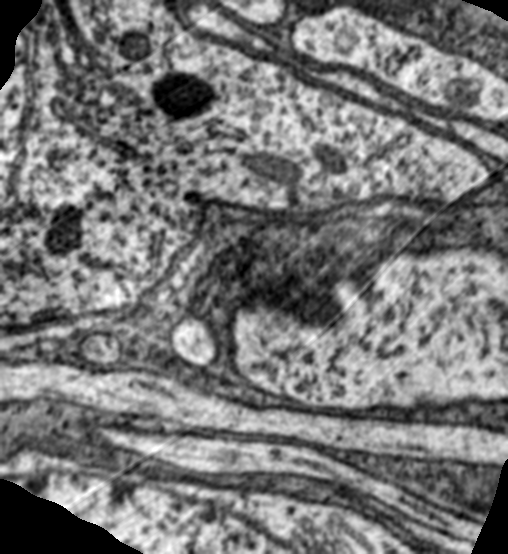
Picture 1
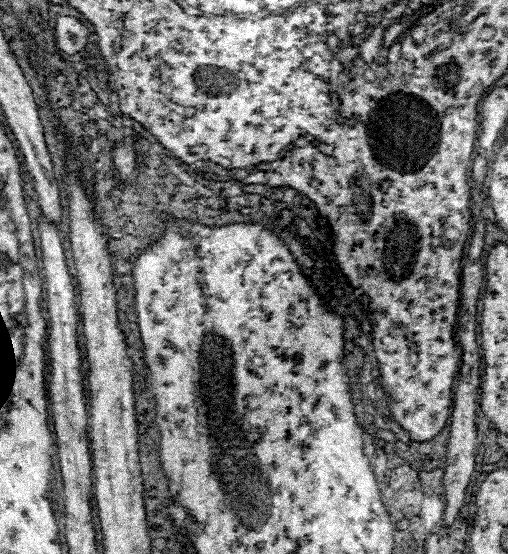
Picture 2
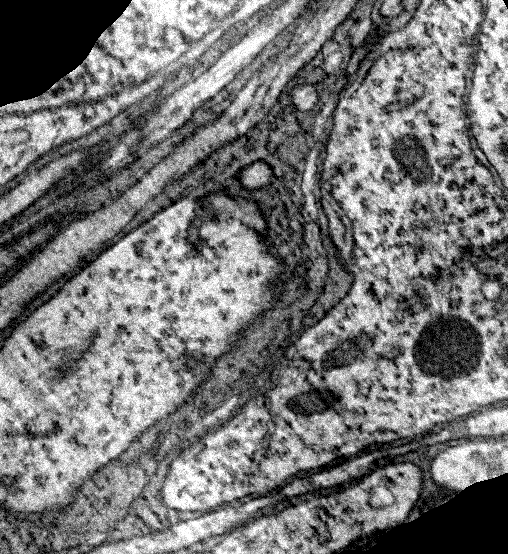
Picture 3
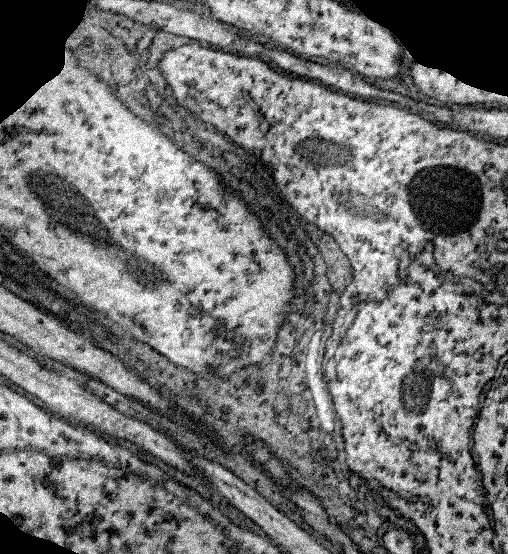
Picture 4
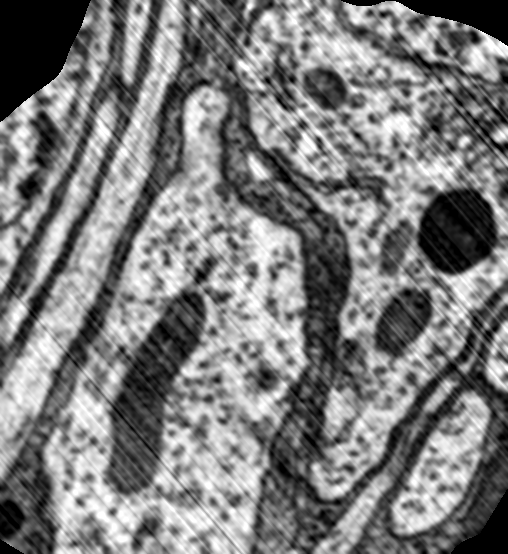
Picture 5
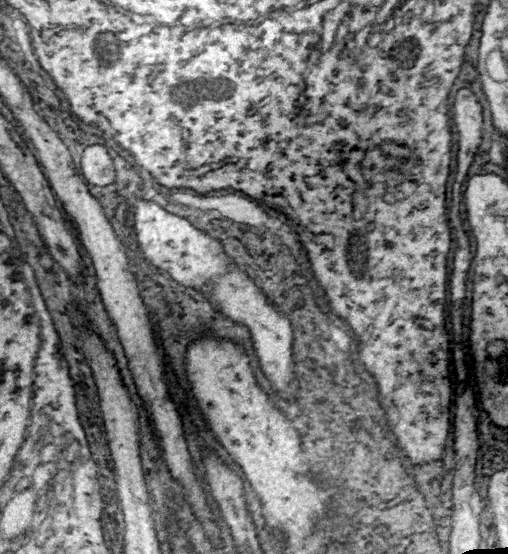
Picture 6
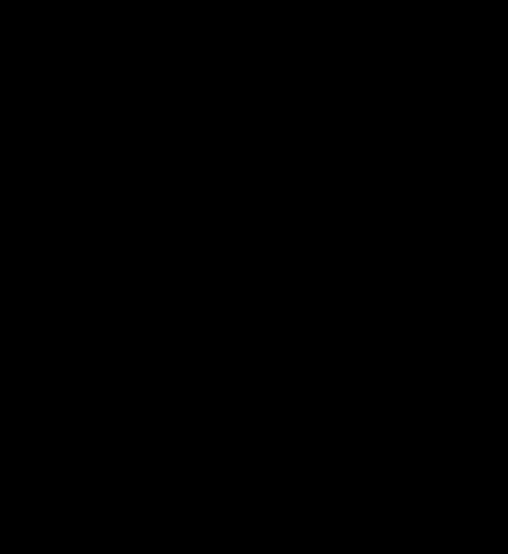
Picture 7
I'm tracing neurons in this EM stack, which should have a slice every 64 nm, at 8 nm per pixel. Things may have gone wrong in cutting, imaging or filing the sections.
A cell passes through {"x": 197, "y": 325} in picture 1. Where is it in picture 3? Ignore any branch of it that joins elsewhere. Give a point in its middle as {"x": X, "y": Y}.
{"x": 257, "y": 176}

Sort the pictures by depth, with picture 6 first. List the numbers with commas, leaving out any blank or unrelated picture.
6, 1, 3, 4, 2, 5

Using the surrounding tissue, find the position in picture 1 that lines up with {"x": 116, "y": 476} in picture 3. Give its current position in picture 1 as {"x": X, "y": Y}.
{"x": 492, "y": 225}

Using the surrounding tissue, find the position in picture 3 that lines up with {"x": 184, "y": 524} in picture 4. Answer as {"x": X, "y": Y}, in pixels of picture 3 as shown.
{"x": 175, "y": 33}

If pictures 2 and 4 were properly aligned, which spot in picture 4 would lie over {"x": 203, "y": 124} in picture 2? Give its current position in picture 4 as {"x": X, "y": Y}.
{"x": 372, "y": 386}

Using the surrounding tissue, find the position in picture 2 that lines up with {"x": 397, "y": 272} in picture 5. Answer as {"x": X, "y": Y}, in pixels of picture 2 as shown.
{"x": 373, "y": 198}

